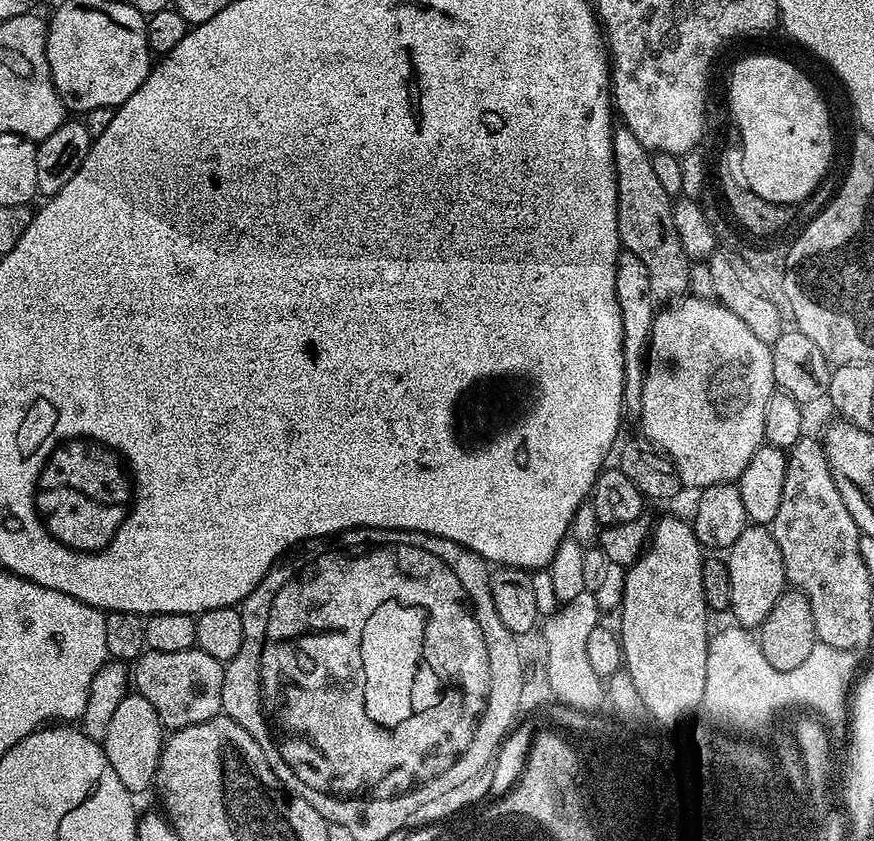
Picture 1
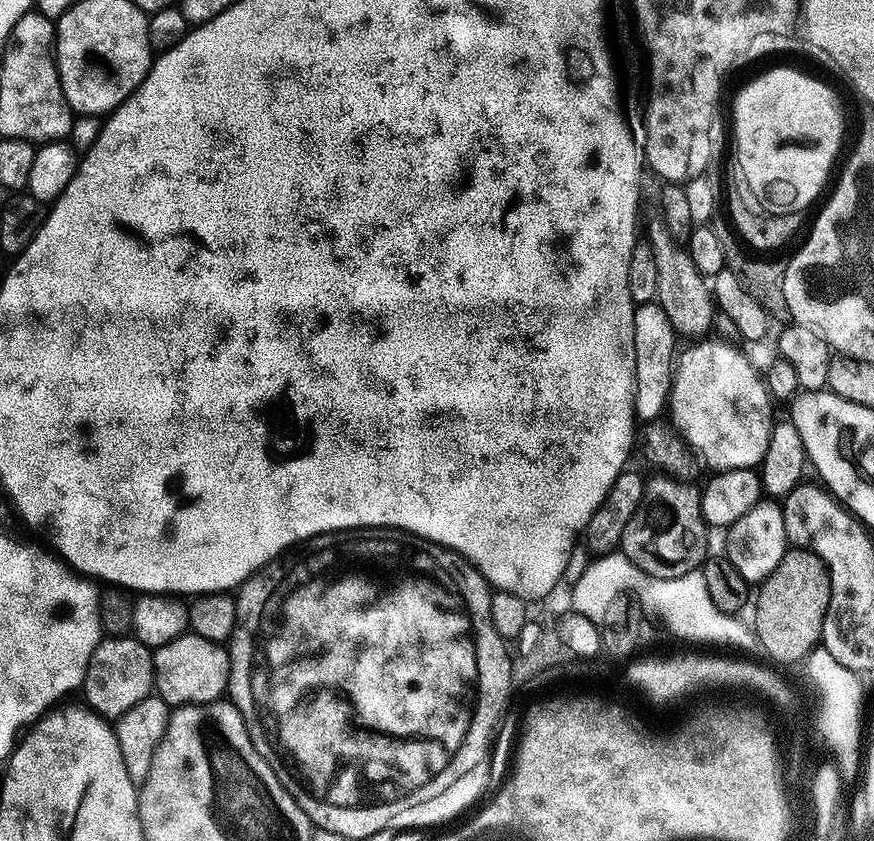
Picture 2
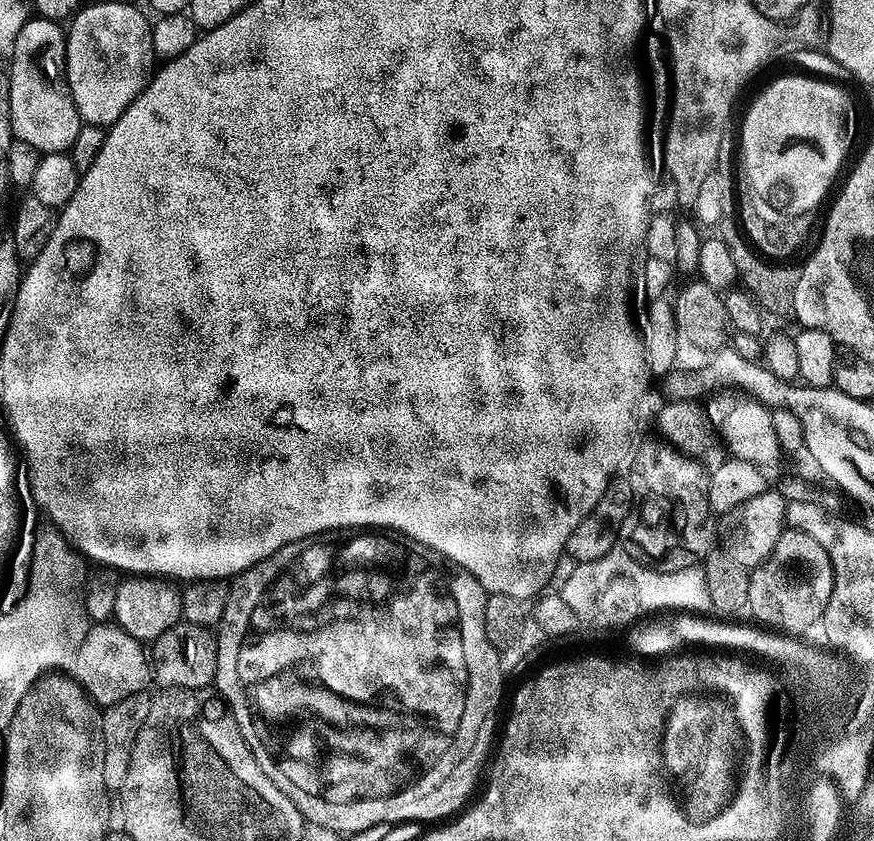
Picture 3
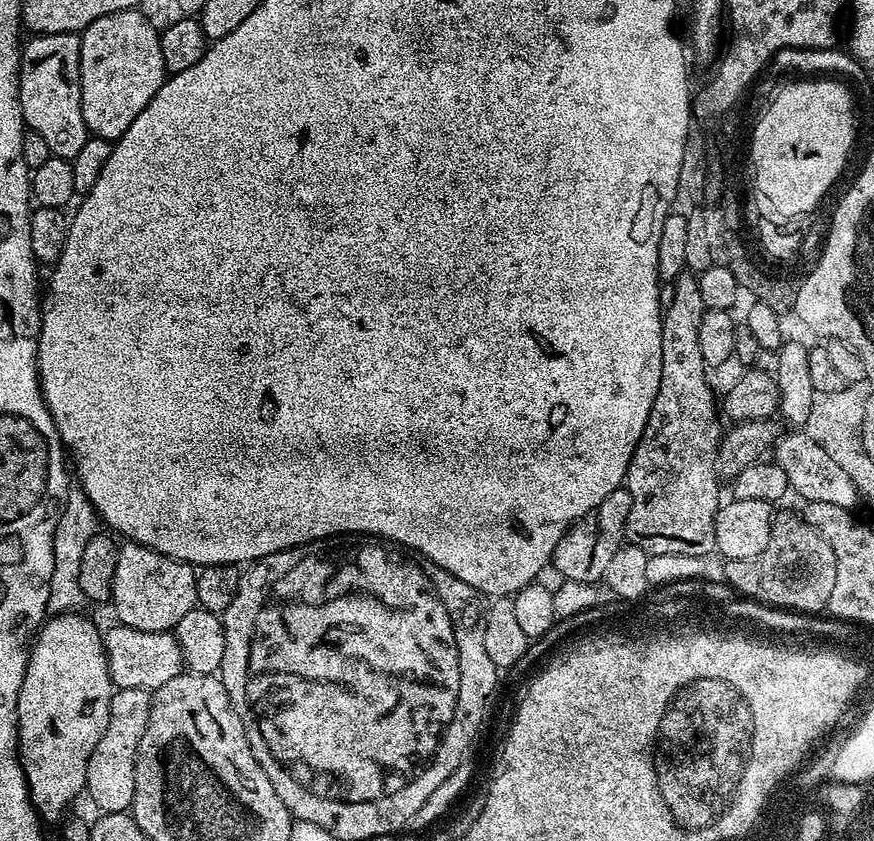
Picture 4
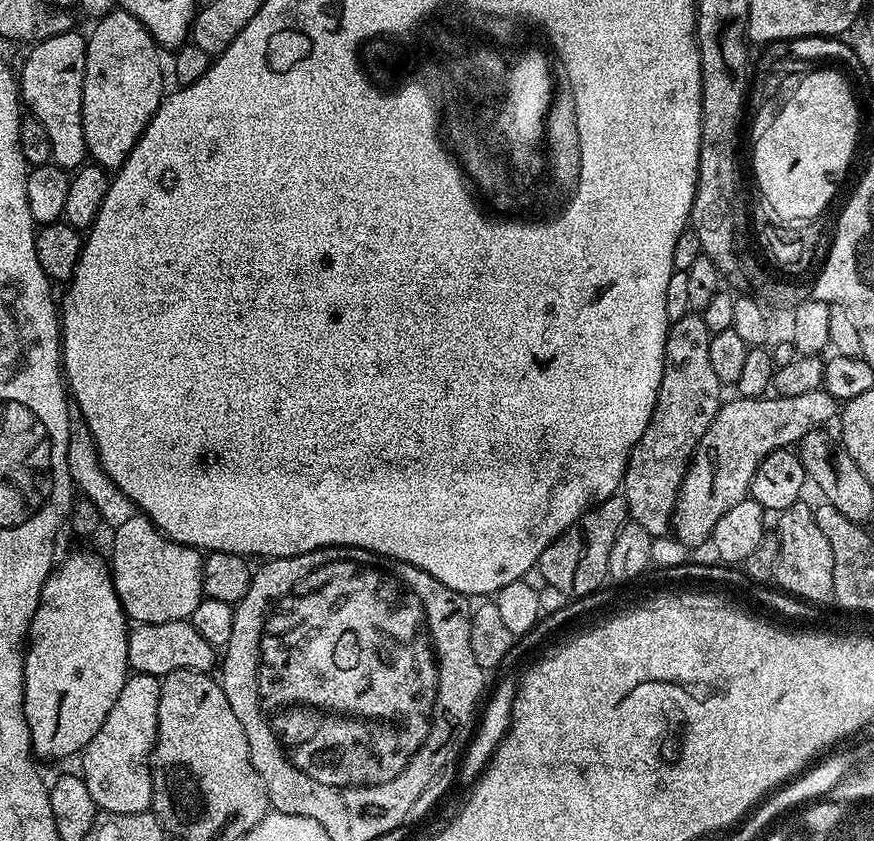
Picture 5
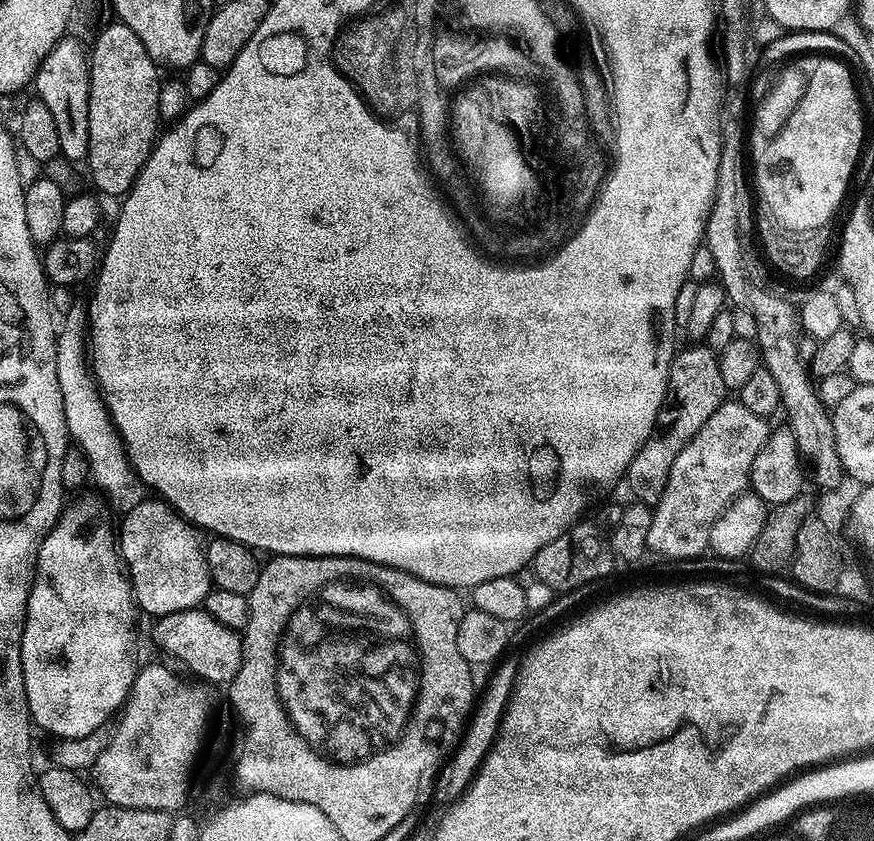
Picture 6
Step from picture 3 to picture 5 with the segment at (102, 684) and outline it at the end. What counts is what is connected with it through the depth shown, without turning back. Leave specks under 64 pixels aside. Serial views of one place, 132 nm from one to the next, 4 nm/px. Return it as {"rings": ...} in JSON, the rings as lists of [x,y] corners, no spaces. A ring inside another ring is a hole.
{"rings":[[[191,619],[157,624],[136,624],[128,634],[128,667],[133,673],[163,678],[174,670],[192,670],[211,673],[218,664],[218,652],[198,630]]]}

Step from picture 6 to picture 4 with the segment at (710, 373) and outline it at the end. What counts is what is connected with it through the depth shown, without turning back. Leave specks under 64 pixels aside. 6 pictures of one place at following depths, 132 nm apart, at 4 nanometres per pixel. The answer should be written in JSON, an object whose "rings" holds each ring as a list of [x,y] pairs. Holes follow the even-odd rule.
{"rings":[[[685,270],[671,284],[673,301],[662,312],[662,382],[656,386],[650,418],[646,418],[642,438],[636,443],[628,463],[626,487],[632,499],[632,509],[630,518],[626,518],[624,534],[627,543],[641,547],[649,556],[704,556],[716,547],[714,522],[716,511],[722,503],[720,492],[716,489],[722,420],[718,415],[718,396],[712,393],[712,384],[708,381],[710,368],[702,358],[698,343],[698,326],[706,311],[699,279],[691,271]]]}

